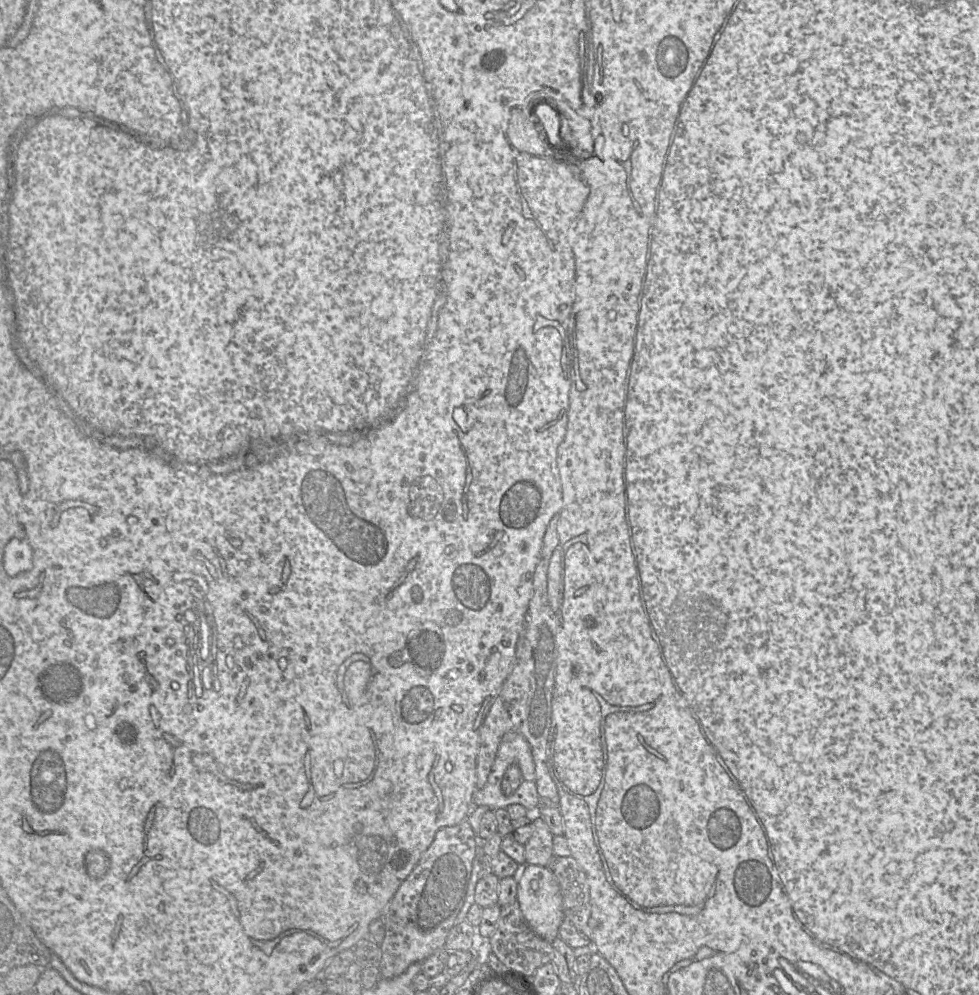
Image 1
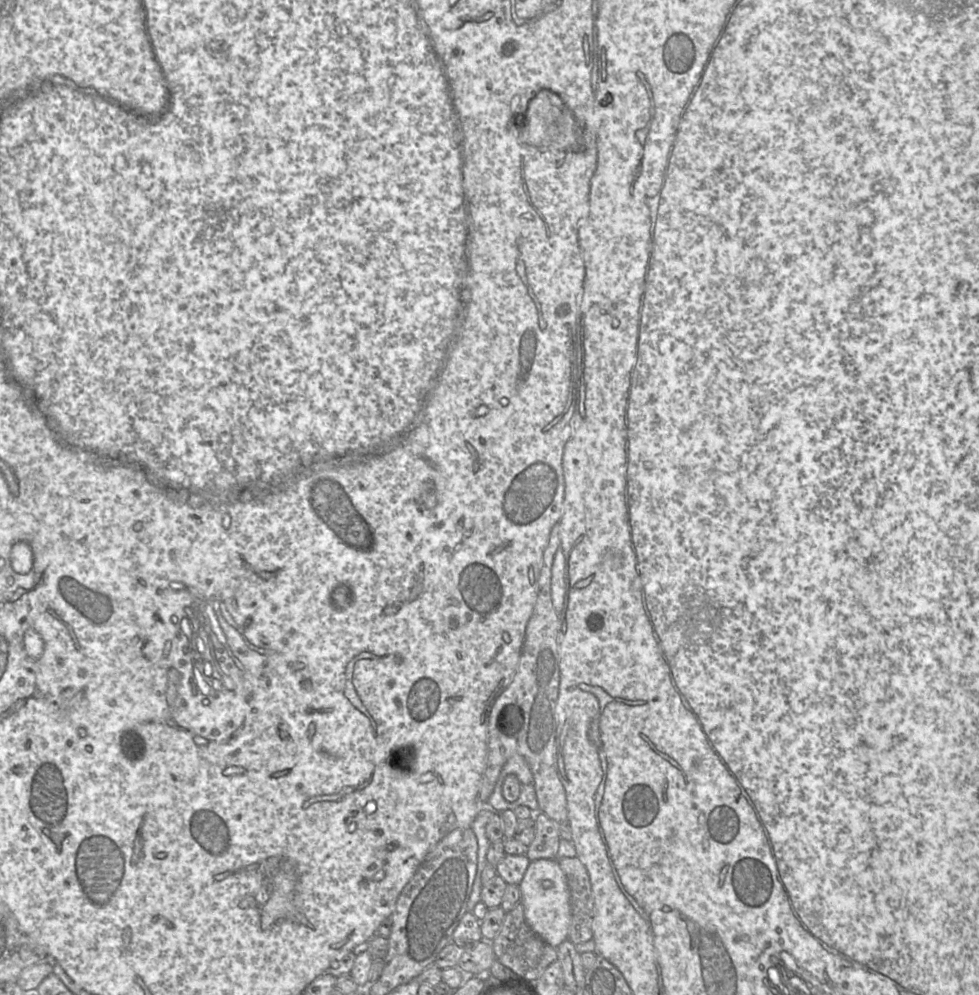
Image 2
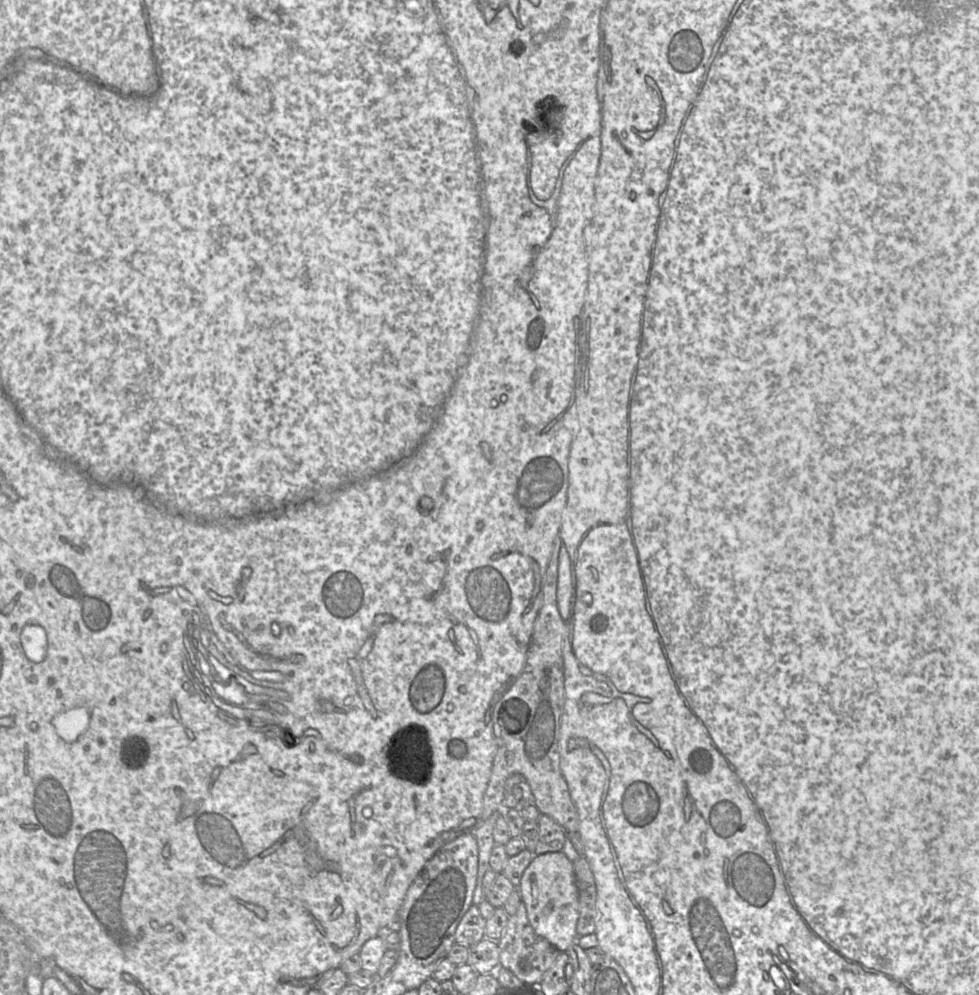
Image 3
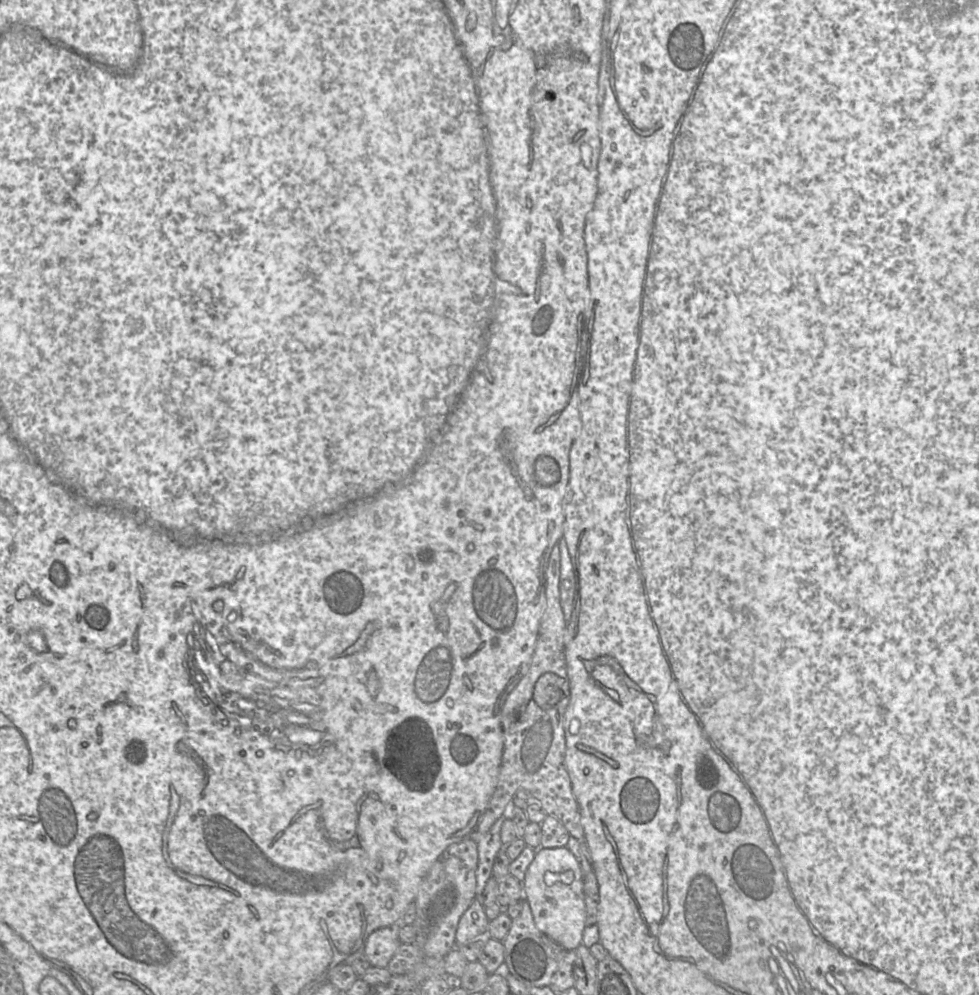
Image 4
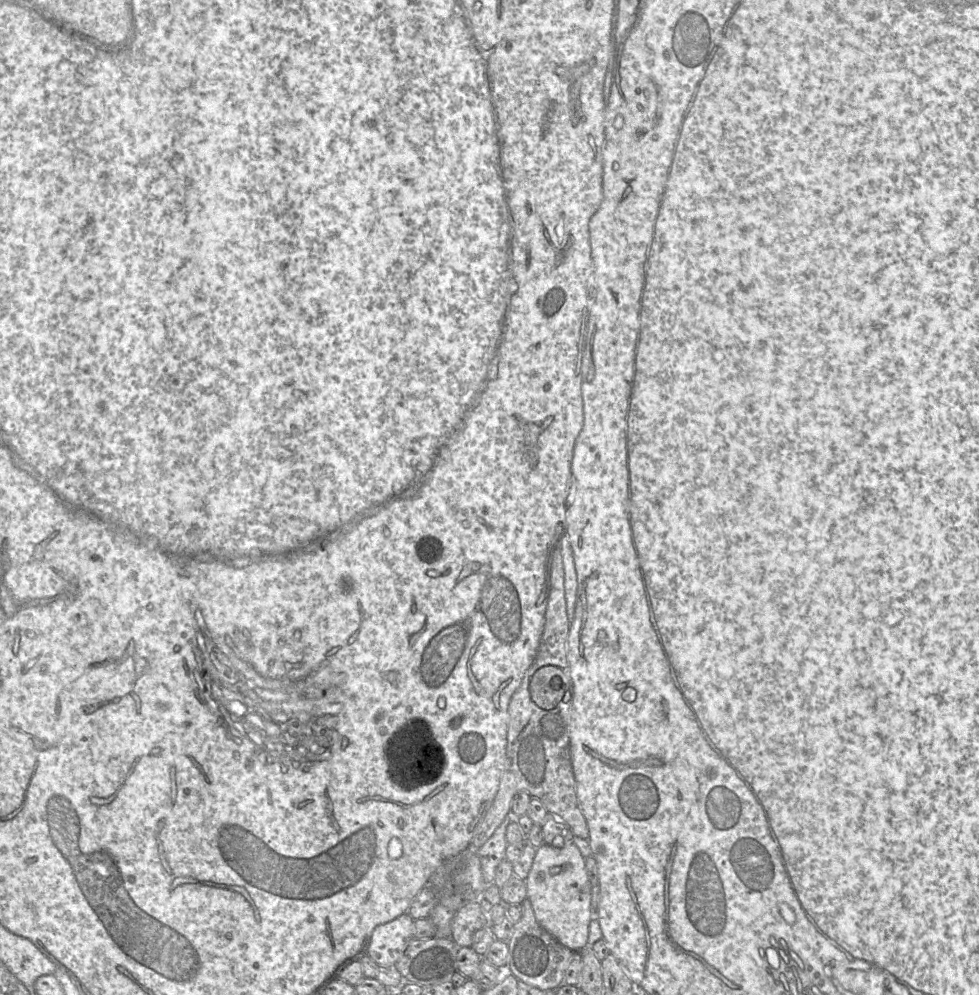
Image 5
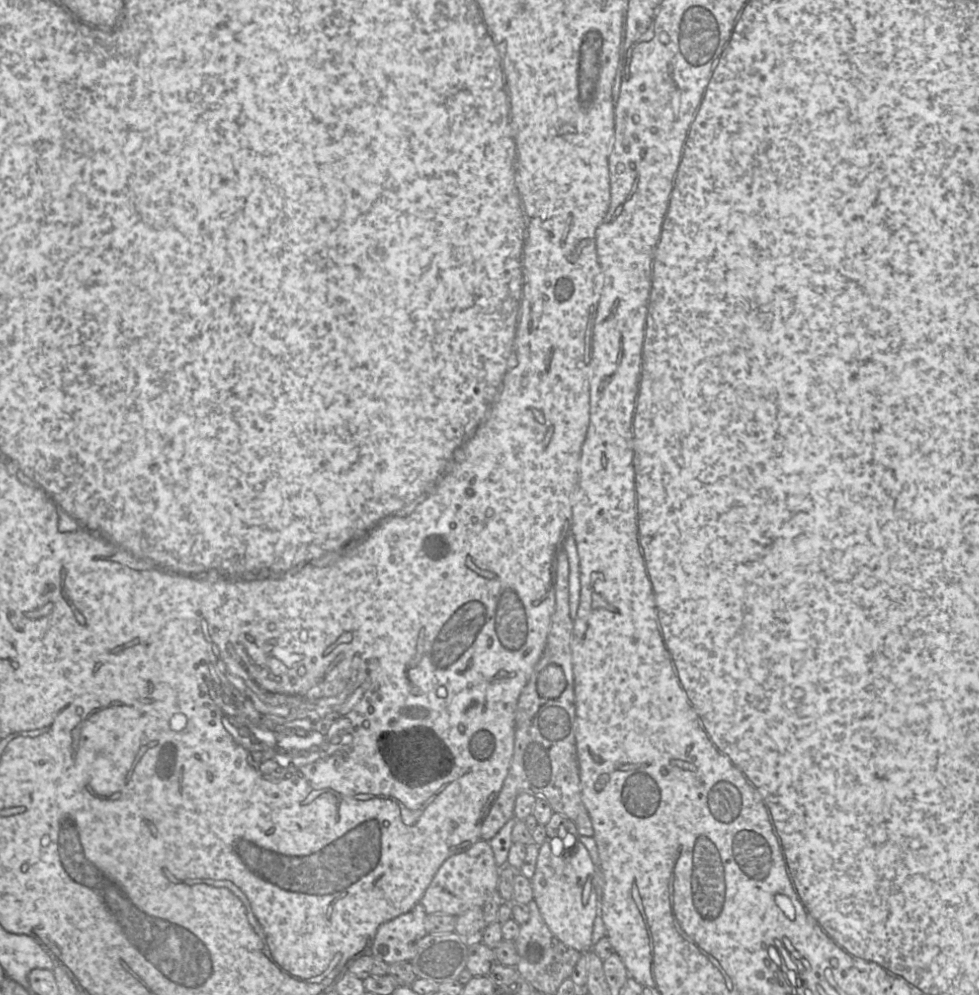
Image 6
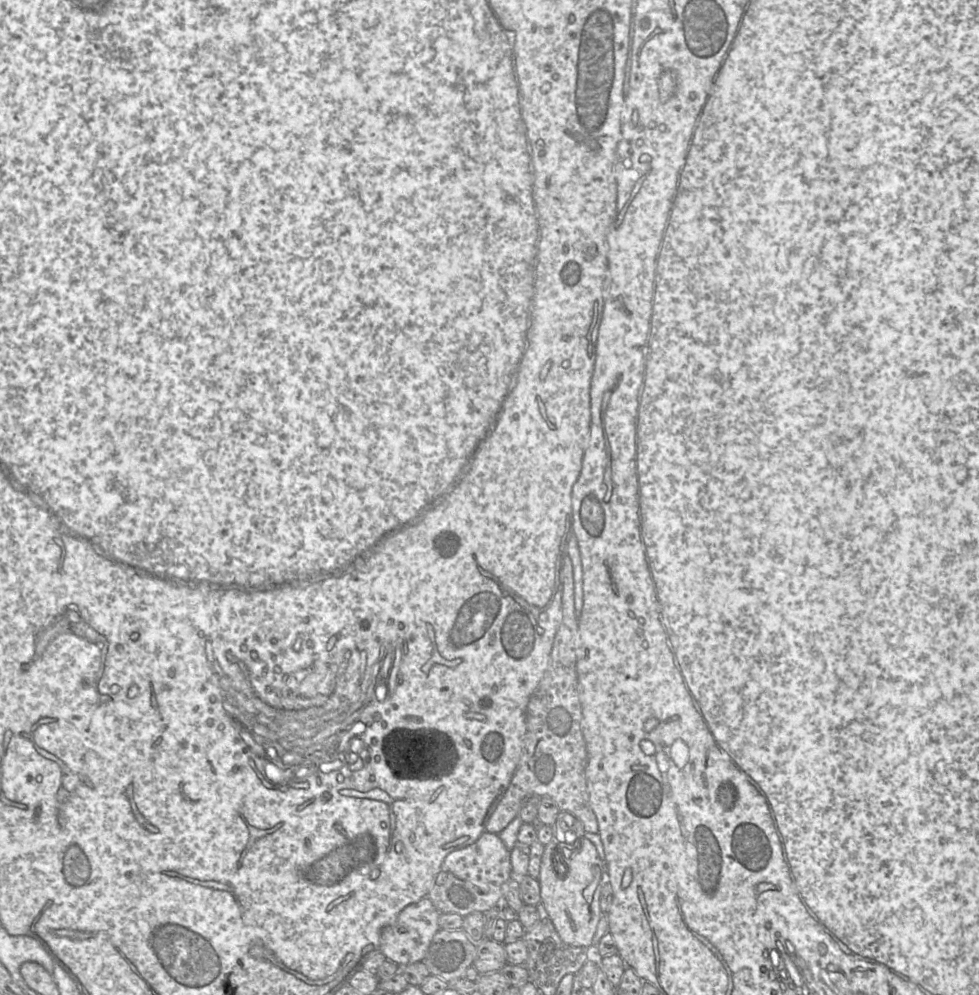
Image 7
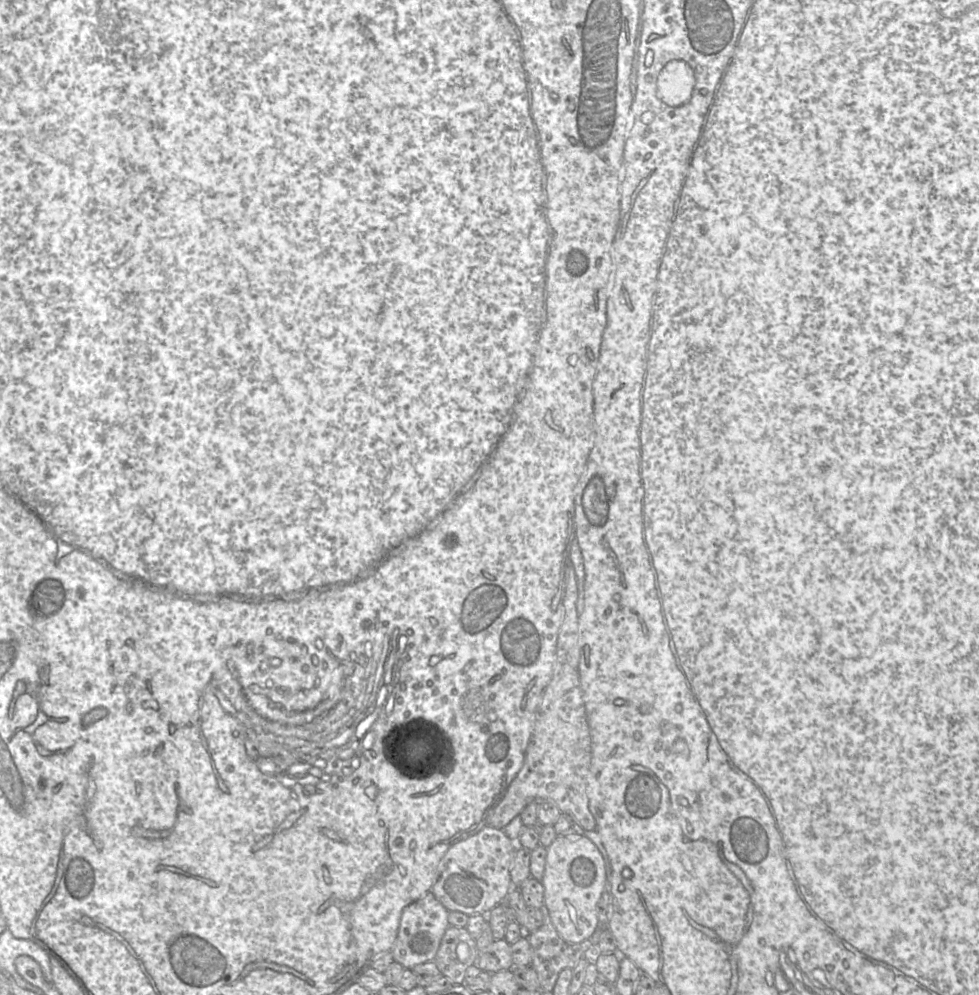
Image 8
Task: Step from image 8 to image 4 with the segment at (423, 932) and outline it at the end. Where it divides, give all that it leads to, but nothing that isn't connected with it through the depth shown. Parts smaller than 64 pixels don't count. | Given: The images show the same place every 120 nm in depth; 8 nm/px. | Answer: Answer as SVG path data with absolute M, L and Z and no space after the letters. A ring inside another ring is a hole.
M396 924L380 928L367 938L363 952L373 967L387 968L388 963L401 945L400 927Z

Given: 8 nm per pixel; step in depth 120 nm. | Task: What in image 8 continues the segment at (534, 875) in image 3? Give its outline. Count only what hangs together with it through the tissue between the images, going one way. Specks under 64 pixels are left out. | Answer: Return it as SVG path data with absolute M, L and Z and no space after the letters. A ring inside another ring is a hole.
M558 835L547 847L544 874L544 905L558 934L569 943L589 939L598 926L598 901L606 883L604 858L583 835Z

